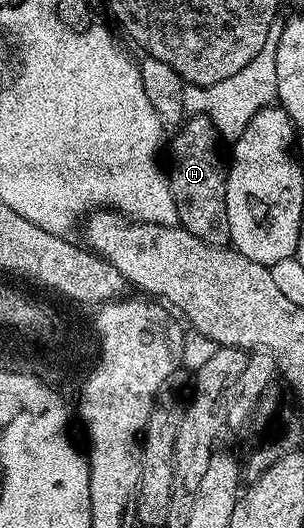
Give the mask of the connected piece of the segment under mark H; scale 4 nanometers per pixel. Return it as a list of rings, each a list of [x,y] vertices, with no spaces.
[[[194,115],[189,118],[177,130],[174,142],[169,142],[170,169],[168,165],[168,180],[172,191],[172,203],[176,203],[176,215],[178,225],[188,230],[196,239],[200,239],[205,245],[226,247],[230,245],[230,228],[228,227],[228,211],[226,210],[226,175],[228,172],[227,162],[222,162],[222,149],[218,132],[207,117]]]

